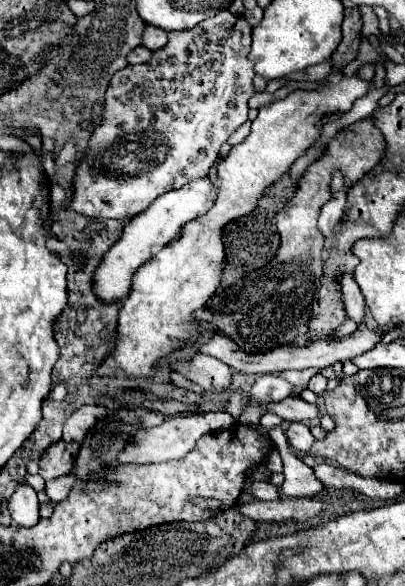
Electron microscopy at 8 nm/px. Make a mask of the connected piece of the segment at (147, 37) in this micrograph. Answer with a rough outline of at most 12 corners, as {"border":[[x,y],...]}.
{"border":[[146,25],[142,45],[156,51],[168,41],[164,29]]}

